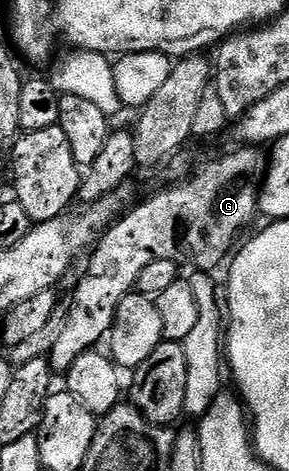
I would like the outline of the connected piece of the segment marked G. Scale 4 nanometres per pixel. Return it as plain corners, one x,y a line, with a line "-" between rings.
254,145
236,148
240,149
206,162
181,185
146,198
141,205
134,206
128,214
125,212
103,230
91,250
88,270
77,283
72,302
67,302
66,327
62,327
62,335
50,354
57,374
67,374
78,355
93,352
99,346
96,344
111,334
118,303
136,289
138,275
142,275
142,270
154,263
154,259
176,261
180,257
189,257
200,271
213,271
229,260
237,244
236,236
258,217
260,187
270,160
263,148

